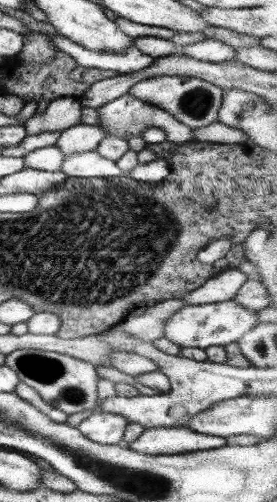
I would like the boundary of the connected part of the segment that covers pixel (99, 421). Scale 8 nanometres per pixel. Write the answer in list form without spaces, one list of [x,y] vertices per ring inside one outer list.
[[[95,410],[91,416],[84,419],[77,428],[84,437],[100,445],[126,446],[124,434],[130,421],[116,413],[104,413]]]

